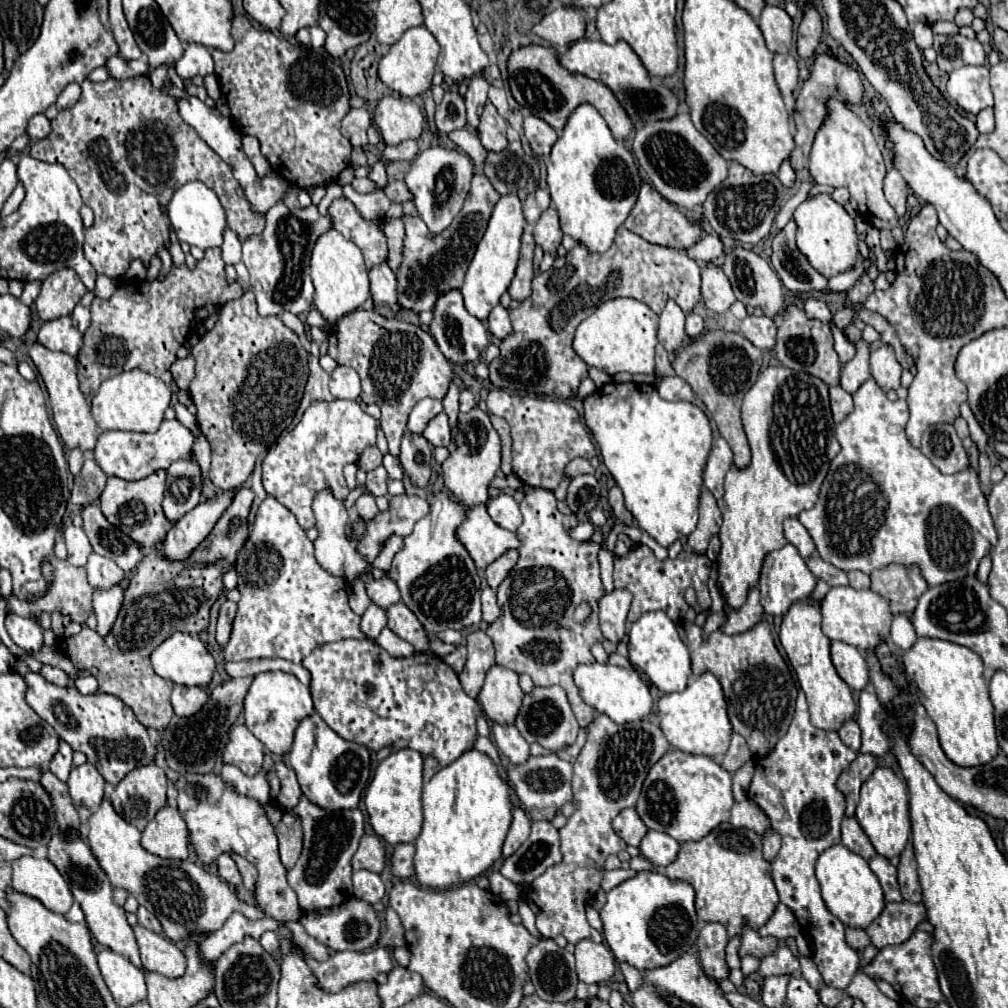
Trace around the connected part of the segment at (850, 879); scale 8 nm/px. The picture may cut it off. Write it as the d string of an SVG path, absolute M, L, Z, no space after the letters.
M839 843L839 845L825 849L817 859L815 871L817 871L817 879L821 885L821 893L823 893L823 901L827 909L835 917L839 917L847 927L865 929L883 911L885 899L883 899L879 879L869 869L869 863L863 857L859 857L857 853L849 851L845 845Z

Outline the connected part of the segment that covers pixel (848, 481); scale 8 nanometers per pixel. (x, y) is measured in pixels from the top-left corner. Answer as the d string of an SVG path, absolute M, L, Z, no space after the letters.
M873 377L859 387L853 401L855 411L835 427L835 437L841 451L831 461L819 501L813 509L799 513L799 521L811 533L821 559L843 571L859 569L863 573L871 573L889 563L915 563L919 565L929 587L975 575L981 557L987 555L997 543L995 525L987 511L987 499L981 491L977 473L969 467L969 479L959 479L959 475L943 475L917 447L907 441L907 403L903 399L889 401Z

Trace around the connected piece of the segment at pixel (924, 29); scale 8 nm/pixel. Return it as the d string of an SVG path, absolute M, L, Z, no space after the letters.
M917 23L913 27L913 39L915 39L915 43L917 43L919 49L931 47L933 45L933 31L931 31L931 27L925 25L925 23Z

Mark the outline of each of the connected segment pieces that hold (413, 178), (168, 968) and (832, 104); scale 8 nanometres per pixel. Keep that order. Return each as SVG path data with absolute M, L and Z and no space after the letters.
M429 147L427 151L421 151L409 171L409 177L405 177L405 185L413 195L413 203L427 223L431 235L441 233L447 229L453 221L453 217L461 211L463 201L469 193L469 183L473 177L475 163L469 155L459 153L457 149L445 149L445 147Z
M133 925L133 933L141 951L141 961L145 971L155 971L165 977L181 977L185 973L185 955L173 945L173 941L145 929L143 925Z
M835 97L827 99L827 109L829 113L815 135L809 165L807 165L807 169L811 171L811 177L815 179L815 183L821 183L821 185L849 189L851 197L859 205L859 213L867 219L869 225L877 229L897 227L899 217L883 195L885 163L873 131L849 109L847 103Z

